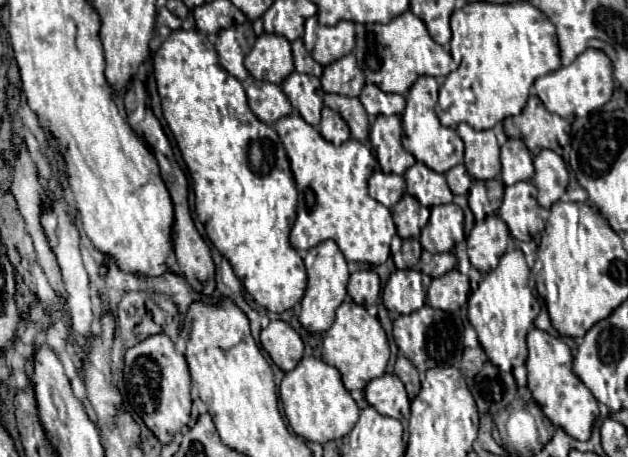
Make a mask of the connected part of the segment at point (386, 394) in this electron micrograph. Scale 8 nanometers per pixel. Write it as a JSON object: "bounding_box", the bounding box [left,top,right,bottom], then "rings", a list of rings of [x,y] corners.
{"bounding_box":[365,374,409,420],"rings":[[[395,374],[373,378],[365,386],[365,398],[375,410],[379,410],[379,414],[397,420],[409,420],[409,398],[403,382]]]}

